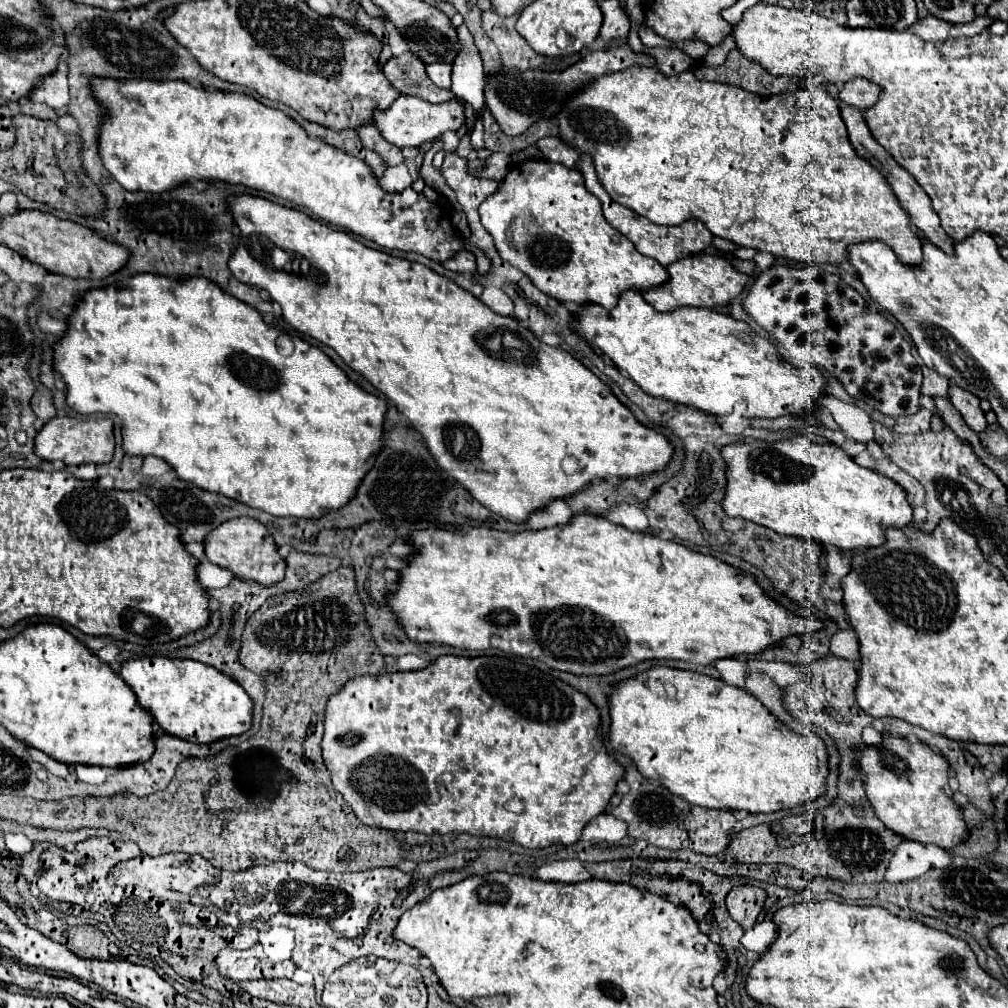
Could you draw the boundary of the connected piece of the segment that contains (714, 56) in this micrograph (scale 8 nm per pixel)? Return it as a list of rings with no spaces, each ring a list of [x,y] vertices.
[[[730,33],[730,35],[726,37],[726,41],[722,41],[722,45],[716,45],[716,47],[712,47],[712,49],[708,51],[708,55],[703,57],[703,63],[712,67],[720,66],[720,63],[726,59],[728,51],[734,49],[734,47],[736,47],[736,41],[734,41],[734,37],[732,37],[732,33]]]

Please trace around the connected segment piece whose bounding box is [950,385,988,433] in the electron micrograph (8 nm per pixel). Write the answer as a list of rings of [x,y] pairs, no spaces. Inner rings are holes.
[[[952,385],[950,387],[950,401],[974,433],[984,433],[986,431],[988,423],[986,423],[984,411],[980,409],[980,399],[978,397],[974,397],[972,393],[966,393],[964,389],[958,389],[956,385]]]

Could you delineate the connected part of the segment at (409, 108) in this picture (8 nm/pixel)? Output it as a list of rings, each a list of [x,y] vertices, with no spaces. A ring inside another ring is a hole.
[[[398,97],[388,109],[372,113],[372,125],[382,133],[382,137],[396,147],[418,147],[424,141],[442,137],[446,131],[458,131],[464,123],[464,109],[456,101],[446,101],[432,105],[418,97]]]

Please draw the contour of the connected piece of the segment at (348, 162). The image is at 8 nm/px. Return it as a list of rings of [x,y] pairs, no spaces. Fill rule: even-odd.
[[[130,79],[130,81],[90,81],[94,89],[94,101],[102,105],[100,129],[98,129],[98,155],[108,173],[128,191],[152,191],[162,193],[174,189],[188,179],[216,179],[234,185],[246,185],[250,189],[272,193],[280,199],[288,199],[294,205],[306,207],[316,217],[358,233],[380,247],[420,253],[434,261],[446,261],[460,249],[470,249],[478,261],[478,273],[486,273],[490,261],[462,239],[450,223],[450,217],[422,193],[406,189],[402,193],[388,193],[378,187],[372,169],[322,141],[312,139],[296,121],[278,109],[268,109],[252,95],[232,91],[208,91],[196,89],[186,81],[154,81],[154,79]]]

